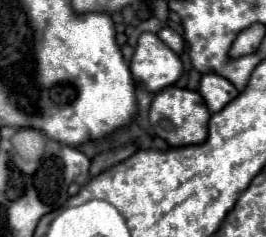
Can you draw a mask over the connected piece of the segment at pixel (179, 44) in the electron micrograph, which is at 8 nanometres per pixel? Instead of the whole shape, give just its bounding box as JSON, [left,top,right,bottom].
[159,28,183,54]

